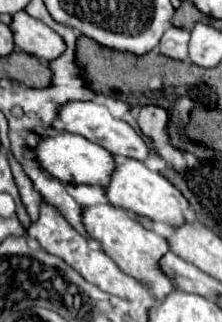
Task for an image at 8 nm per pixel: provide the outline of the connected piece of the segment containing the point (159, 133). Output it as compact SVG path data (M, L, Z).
M143 106L137 118L137 124L143 132L143 136L147 136L153 142L155 152L169 162L177 172L185 172L187 170L187 162L183 152L179 152L177 148L173 148L169 144L169 136L167 136L167 110L157 108L157 106Z

